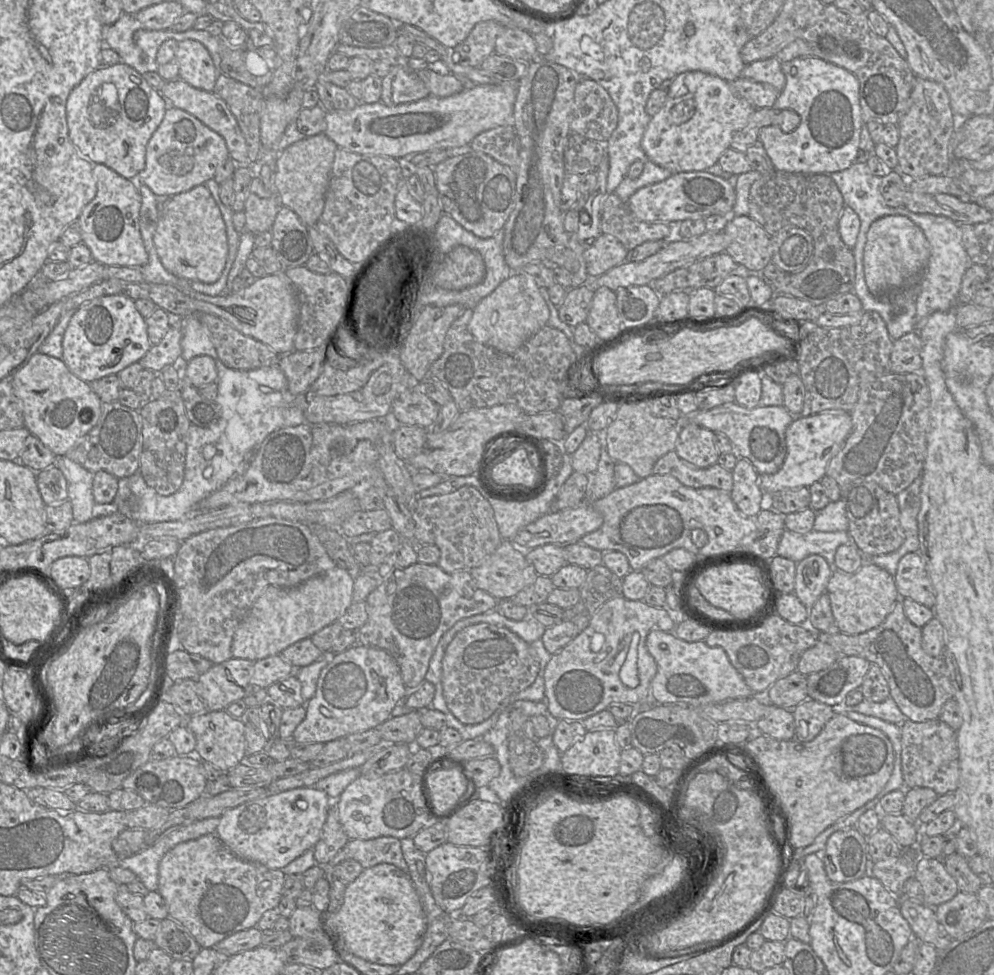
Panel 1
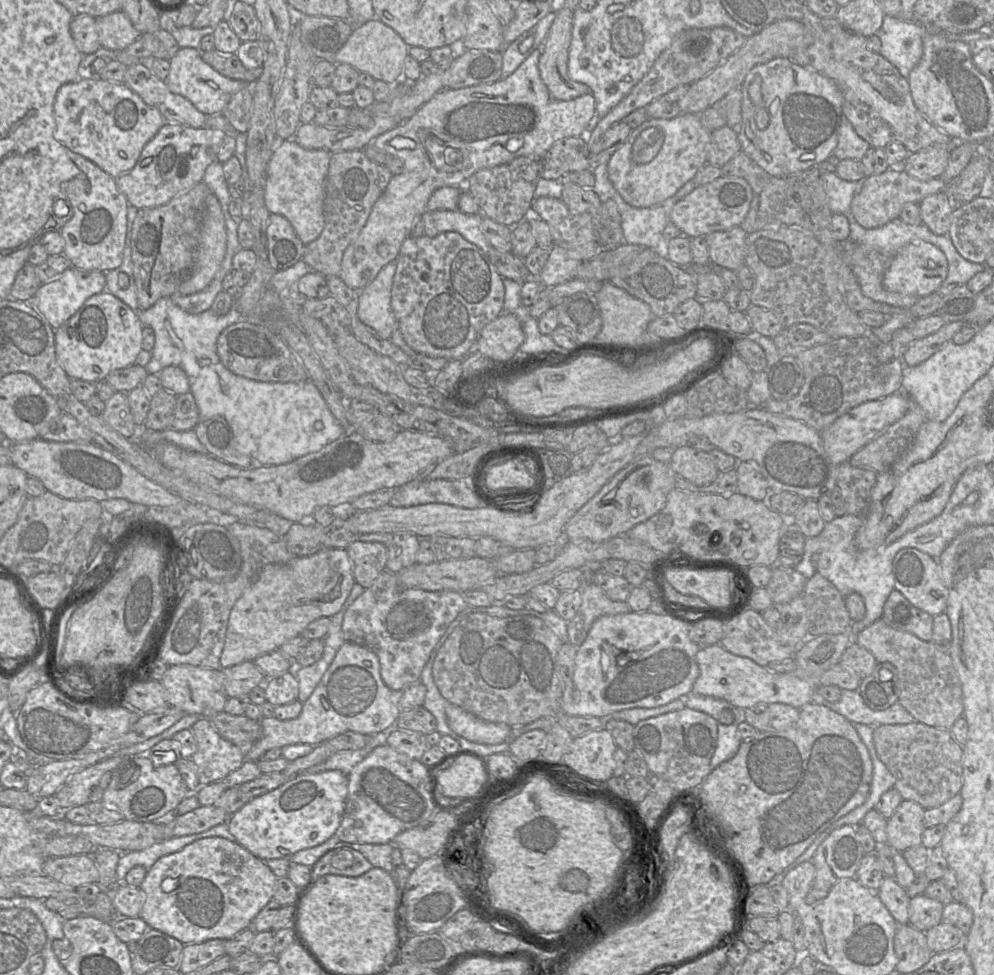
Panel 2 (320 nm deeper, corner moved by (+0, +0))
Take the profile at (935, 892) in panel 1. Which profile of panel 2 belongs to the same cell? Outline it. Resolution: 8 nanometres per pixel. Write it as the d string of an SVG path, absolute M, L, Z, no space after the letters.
M919 894L910 899L908 906L909 924L926 932L941 922L944 905L938 900Z

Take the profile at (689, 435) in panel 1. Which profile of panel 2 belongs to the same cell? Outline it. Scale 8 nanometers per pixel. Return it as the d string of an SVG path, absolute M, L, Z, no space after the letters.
M689 446L674 449L669 467L696 486L710 484L719 472L709 453Z

